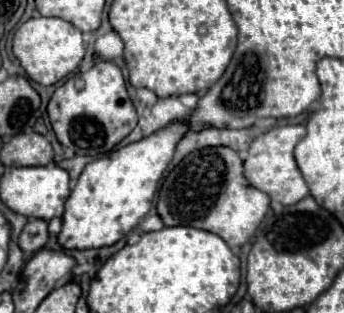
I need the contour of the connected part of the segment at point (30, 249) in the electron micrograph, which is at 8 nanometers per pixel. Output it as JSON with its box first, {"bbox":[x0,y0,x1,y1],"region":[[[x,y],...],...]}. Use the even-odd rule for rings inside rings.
{"bbox":[19,219,49,255],"region":[[[31,219],[23,227],[23,231],[19,235],[19,247],[23,249],[25,255],[29,255],[29,253],[35,253],[35,251],[43,249],[45,243],[47,243],[47,239],[49,239],[47,237],[47,221],[43,221],[43,219]]]}

